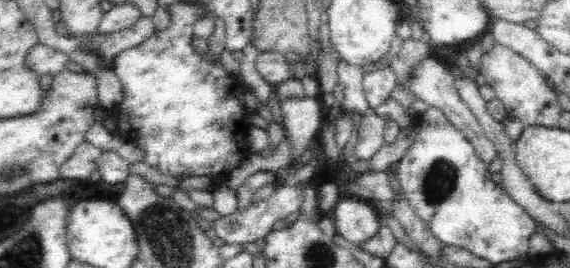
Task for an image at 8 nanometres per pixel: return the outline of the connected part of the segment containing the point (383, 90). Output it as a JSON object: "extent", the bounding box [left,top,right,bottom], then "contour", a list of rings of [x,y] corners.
{"extent":[364,67,397,110],"contour":[[[391,67],[364,73],[364,95],[369,108],[374,110],[374,108],[377,108],[380,104],[387,102],[397,86],[396,74]]]}

